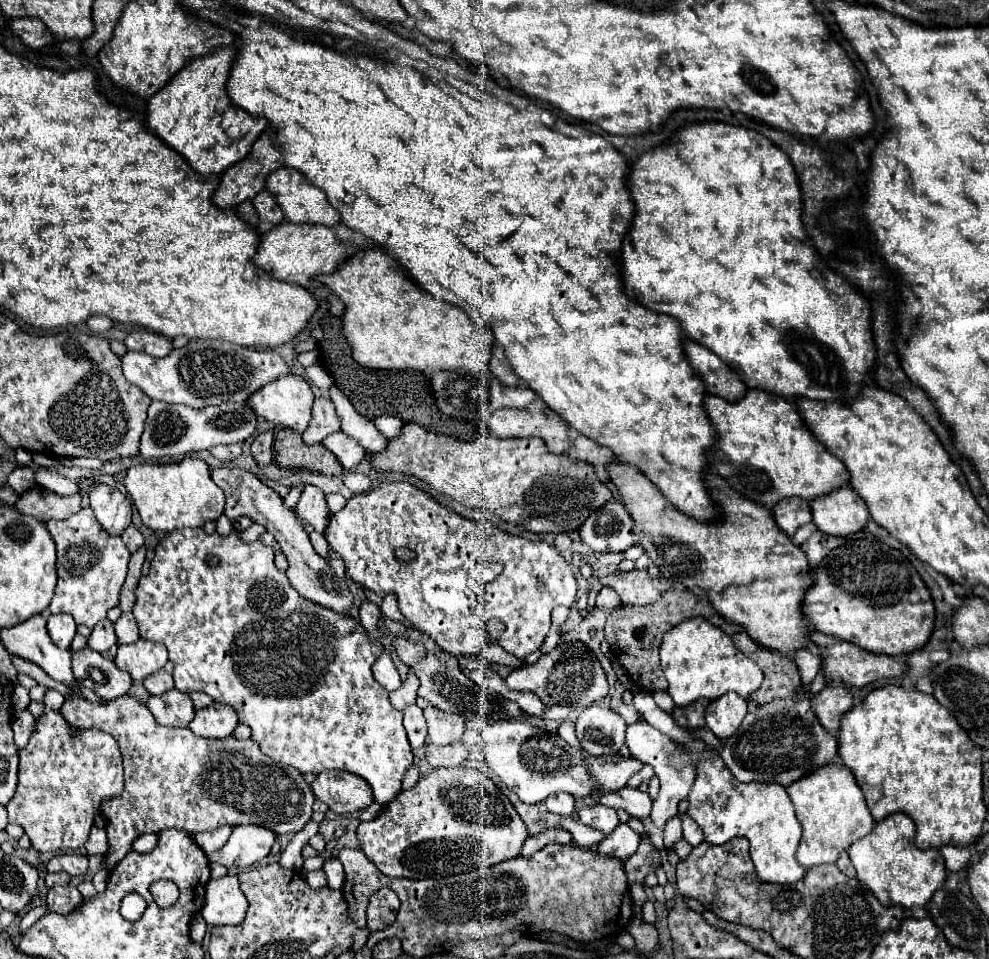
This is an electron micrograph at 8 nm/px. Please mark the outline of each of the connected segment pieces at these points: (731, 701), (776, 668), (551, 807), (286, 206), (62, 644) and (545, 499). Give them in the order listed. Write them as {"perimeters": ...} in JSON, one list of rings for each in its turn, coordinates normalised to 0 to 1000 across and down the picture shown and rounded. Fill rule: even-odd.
{"perimeters":[[[[736,721],[730,727],[718,731],[714,737],[714,756],[726,771],[736,771],[750,754],[754,746],[754,731],[742,723]]],[[[766,677],[764,691],[772,698],[775,710],[772,716],[762,723],[762,729],[766,735],[777,733],[783,727],[797,727],[803,721],[807,721],[809,710],[805,706],[805,693],[797,687],[791,687],[791,683],[775,677]]],[[[562,827],[562,829],[556,829],[552,833],[552,842],[556,848],[562,848],[562,850],[578,850],[580,846],[580,831],[572,829],[572,827]]],[[[283,174],[269,189],[269,197],[279,203],[293,233],[326,233],[336,237],[344,230],[344,222],[332,212],[330,201],[317,195],[303,178]]],[[[67,639],[49,641],[49,660],[51,660],[51,664],[53,664],[53,668],[55,668],[57,675],[71,677],[73,664],[77,662],[75,643],[71,643]]],[[[413,441],[386,472],[378,474],[376,485],[382,491],[419,495],[477,531],[493,533],[538,556],[582,554],[595,541],[597,531],[603,533],[621,520],[597,483],[556,472],[546,456],[506,458],[493,454],[465,462],[455,454]]]]}

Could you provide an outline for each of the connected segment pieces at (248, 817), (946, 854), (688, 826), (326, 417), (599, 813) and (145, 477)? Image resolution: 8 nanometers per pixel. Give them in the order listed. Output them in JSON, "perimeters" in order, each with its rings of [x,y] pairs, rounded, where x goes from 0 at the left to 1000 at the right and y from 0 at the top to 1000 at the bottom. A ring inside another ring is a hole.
{"perimeters":[[[[125,725],[107,733],[89,731],[85,727],[67,727],[63,733],[63,746],[73,758],[79,760],[101,760],[113,766],[125,791],[125,823],[121,829],[113,833],[105,833],[101,844],[109,854],[107,869],[109,869],[109,892],[107,902],[113,904],[123,896],[123,892],[131,889],[133,877],[146,869],[160,869],[164,864],[180,862],[194,871],[204,867],[214,867],[224,860],[263,860],[275,864],[279,871],[299,869],[303,867],[315,852],[315,837],[317,827],[315,821],[307,814],[307,808],[297,800],[285,800],[277,796],[271,787],[263,783],[263,779],[255,773],[243,773],[239,769],[229,771],[208,771],[196,766],[190,758],[166,758],[156,752],[156,746],[138,727]]],[[[957,881],[950,885],[959,908],[971,908],[979,902],[981,896],[981,885],[979,883],[965,883],[965,881]]],[[[693,848],[687,849],[690,857],[691,874],[698,879],[698,881],[708,881],[712,877],[712,869],[710,864],[704,860],[701,854],[698,854]]],[[[320,416],[313,445],[305,452],[307,462],[317,464],[324,462],[330,454],[344,449],[344,435],[334,416]]],[[[588,842],[584,846],[584,856],[597,862],[603,862],[611,869],[617,869],[627,860],[623,846],[617,842]]],[[[186,477],[180,483],[168,483],[168,485],[164,485],[164,483],[133,485],[129,489],[125,506],[129,510],[131,520],[135,522],[135,529],[140,531],[140,535],[144,539],[144,545],[148,550],[156,552],[156,554],[166,554],[168,556],[168,554],[174,554],[174,552],[180,552],[180,550],[192,550],[192,552],[206,550],[208,543],[220,541],[226,533],[224,510],[214,502],[210,485],[204,479],[198,479],[198,477]]]]}

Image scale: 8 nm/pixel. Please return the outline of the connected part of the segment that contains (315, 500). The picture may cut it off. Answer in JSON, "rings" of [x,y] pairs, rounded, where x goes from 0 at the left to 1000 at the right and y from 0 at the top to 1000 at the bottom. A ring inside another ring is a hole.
{"rings":[[[309,506],[303,516],[303,522],[299,527],[299,535],[303,537],[303,541],[311,543],[320,554],[326,556],[330,552],[330,545],[334,539],[326,510],[322,510],[317,506]]]}

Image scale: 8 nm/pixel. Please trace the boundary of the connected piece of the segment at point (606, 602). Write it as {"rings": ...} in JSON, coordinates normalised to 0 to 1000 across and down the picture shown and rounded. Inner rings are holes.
{"rings":[[[617,614],[617,618],[607,616],[607,620],[605,620],[605,625],[603,625],[603,631],[605,631],[609,637],[613,637],[613,635],[623,635],[623,633],[627,631],[627,623],[625,623],[625,618],[623,618],[621,614]]]}

